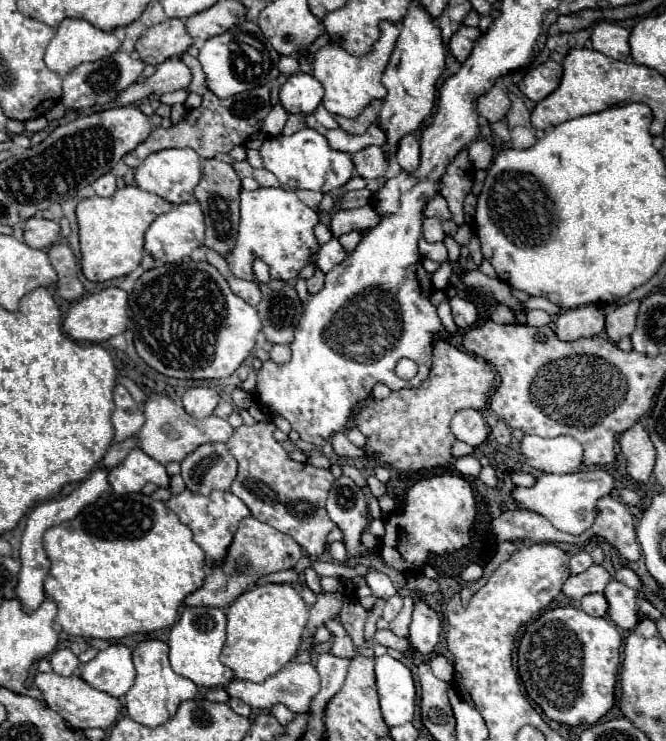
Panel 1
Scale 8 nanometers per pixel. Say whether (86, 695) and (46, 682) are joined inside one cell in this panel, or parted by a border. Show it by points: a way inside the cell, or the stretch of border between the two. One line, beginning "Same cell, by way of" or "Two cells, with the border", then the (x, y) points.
Same cell, by way of (54, 683)

